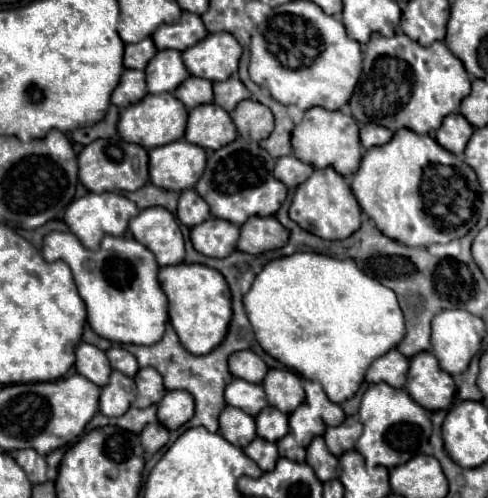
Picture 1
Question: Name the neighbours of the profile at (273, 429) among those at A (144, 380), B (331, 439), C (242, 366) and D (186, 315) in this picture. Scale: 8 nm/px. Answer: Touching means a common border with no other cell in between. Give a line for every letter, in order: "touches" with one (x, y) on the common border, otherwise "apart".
A: apart
B: apart
C: apart
D: apart

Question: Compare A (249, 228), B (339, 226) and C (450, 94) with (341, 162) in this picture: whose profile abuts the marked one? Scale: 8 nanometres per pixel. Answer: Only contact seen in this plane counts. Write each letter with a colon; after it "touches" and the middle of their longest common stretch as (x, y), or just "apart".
A: apart
B: touches (333, 169)
C: touches (354, 118)

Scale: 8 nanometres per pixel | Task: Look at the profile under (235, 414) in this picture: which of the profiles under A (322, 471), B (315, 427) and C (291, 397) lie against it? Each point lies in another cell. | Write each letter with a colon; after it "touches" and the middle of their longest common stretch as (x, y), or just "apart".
A: apart
B: apart
C: apart

